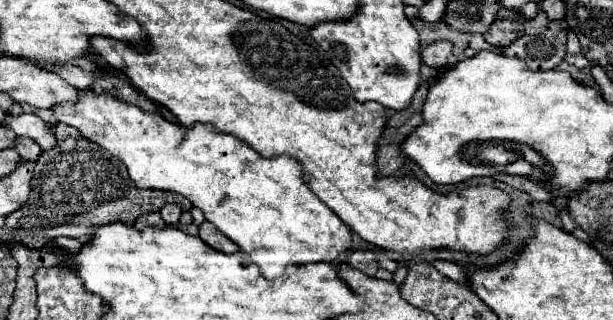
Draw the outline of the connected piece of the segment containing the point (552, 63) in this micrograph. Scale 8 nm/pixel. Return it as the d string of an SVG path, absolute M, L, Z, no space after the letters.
M551 22L539 36L521 36L511 46L503 48L503 56L521 58L529 70L551 70L563 62L567 36L561 32L561 24Z

